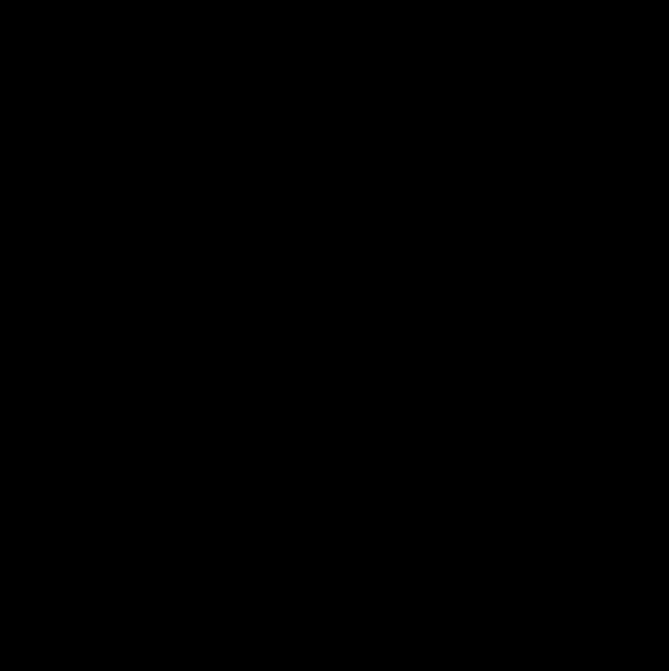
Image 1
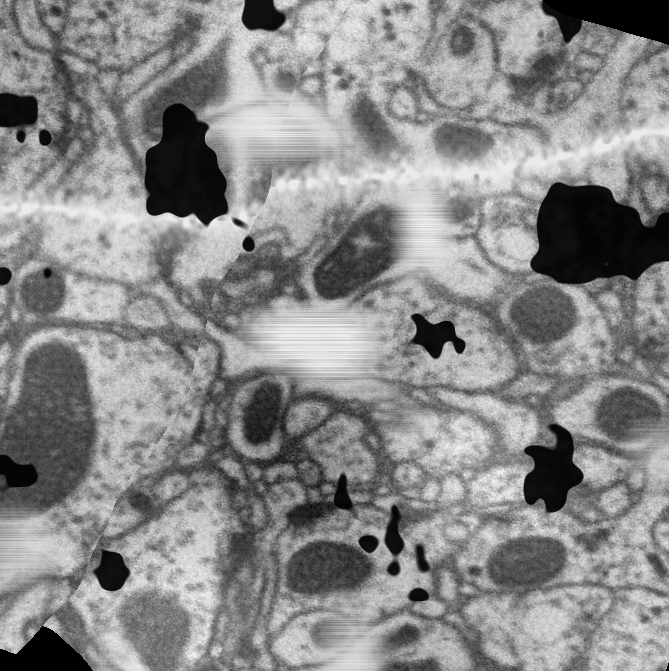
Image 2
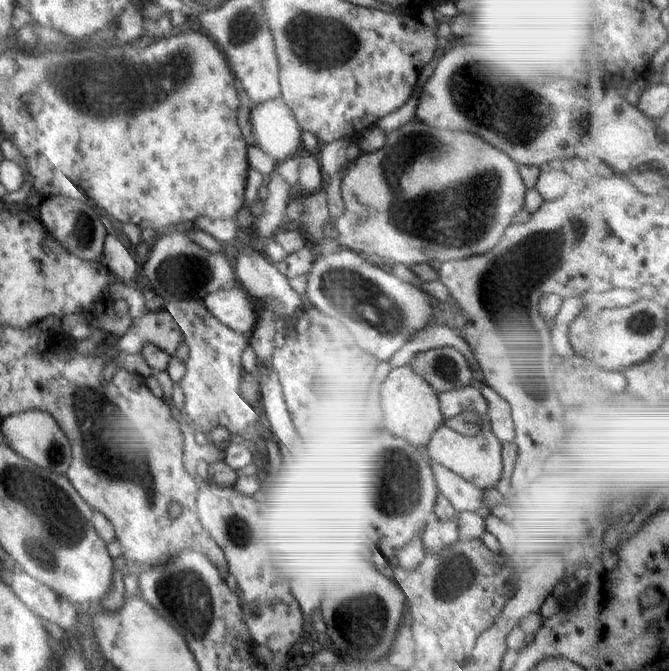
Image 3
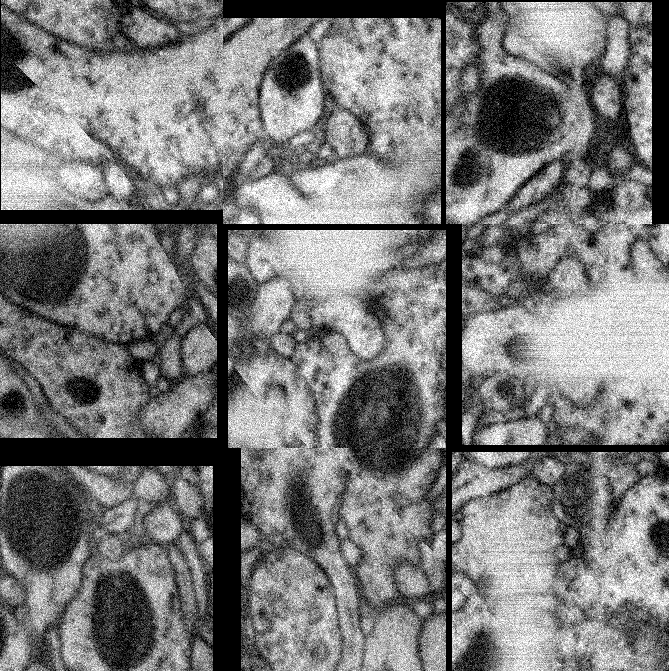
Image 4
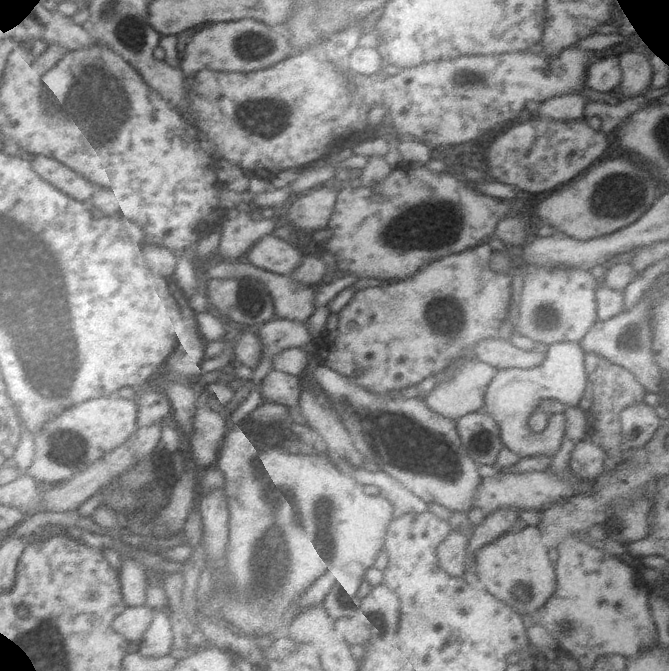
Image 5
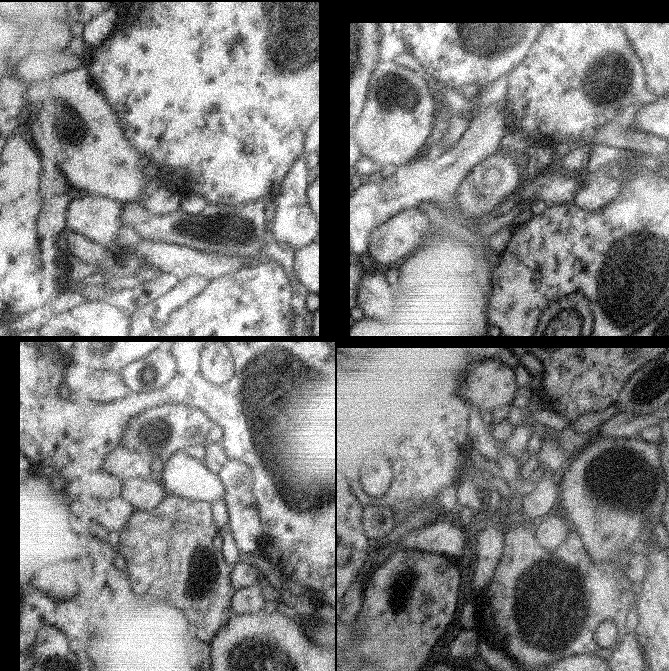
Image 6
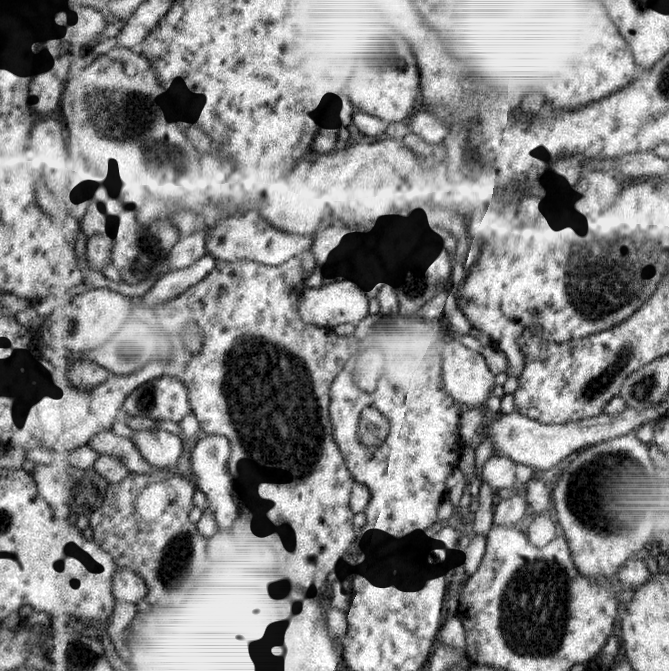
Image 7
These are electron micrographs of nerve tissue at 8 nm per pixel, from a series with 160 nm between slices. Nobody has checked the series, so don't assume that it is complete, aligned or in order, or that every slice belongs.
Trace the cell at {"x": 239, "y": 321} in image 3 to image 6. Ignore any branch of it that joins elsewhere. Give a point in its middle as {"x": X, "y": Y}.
{"x": 489, "y": 385}

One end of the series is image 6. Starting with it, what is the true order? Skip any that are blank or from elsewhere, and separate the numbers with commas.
6, 7, 4, 5, 2, 3

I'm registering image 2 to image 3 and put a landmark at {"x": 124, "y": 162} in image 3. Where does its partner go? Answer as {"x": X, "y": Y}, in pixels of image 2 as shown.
{"x": 111, "y": 471}

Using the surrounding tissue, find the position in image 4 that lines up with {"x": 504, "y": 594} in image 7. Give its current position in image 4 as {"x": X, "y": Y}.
{"x": 151, "y": 609}

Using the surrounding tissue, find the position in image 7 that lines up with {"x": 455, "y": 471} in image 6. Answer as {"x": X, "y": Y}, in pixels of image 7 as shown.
{"x": 440, "y": 473}

